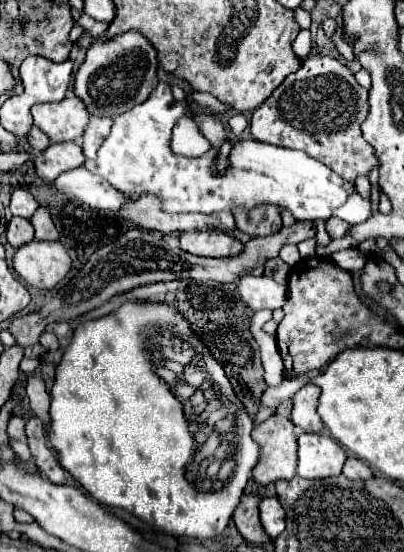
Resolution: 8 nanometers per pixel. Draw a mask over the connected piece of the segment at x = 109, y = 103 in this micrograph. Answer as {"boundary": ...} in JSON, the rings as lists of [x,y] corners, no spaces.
{"boundary":[[[125,32],[113,38],[97,38],[87,48],[87,58],[77,70],[73,90],[85,102],[89,114],[115,118],[141,104],[157,86],[157,52],[141,32]]]}

